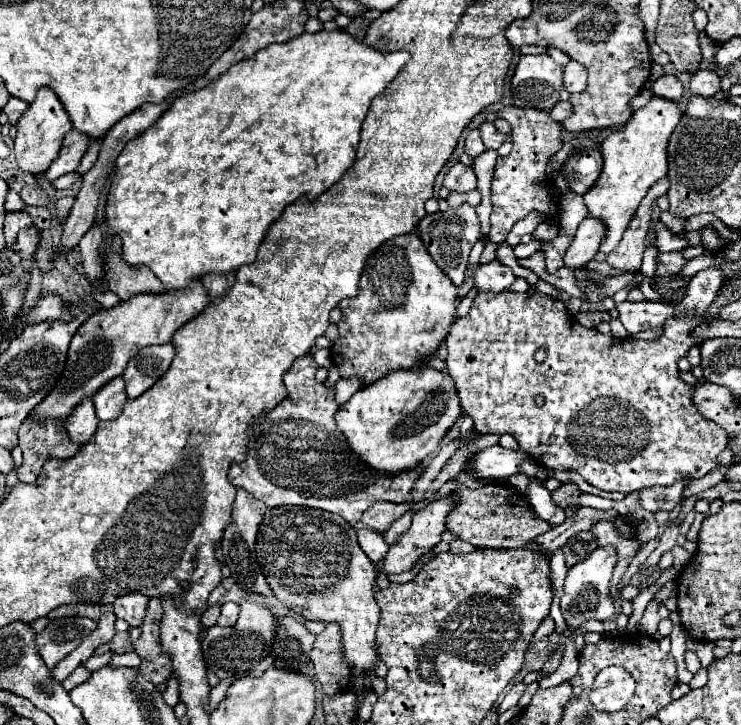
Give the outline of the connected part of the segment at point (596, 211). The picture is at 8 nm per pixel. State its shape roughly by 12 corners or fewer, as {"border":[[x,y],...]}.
{"border":[[653,95],[601,145],[603,171],[583,195],[609,253],[651,185],[667,175],[681,119]]}

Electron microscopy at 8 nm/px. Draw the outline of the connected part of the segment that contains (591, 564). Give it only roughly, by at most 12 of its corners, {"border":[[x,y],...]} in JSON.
{"border":[[615,547],[569,569],[561,611],[567,627],[609,619]]}

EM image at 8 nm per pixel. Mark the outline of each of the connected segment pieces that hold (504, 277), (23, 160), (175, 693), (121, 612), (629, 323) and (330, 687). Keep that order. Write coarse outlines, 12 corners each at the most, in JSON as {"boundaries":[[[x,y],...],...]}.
{"boundaries":[[[497,259],[473,273],[477,291],[505,291],[515,275]],[[43,87],[17,123],[15,161],[45,173],[73,129]],[[177,677],[167,679],[163,699],[171,707],[179,701]],[[143,593],[117,597],[113,609],[119,619],[139,627],[149,597]],[[619,303],[619,321],[635,335],[661,327],[669,303]],[[337,623],[317,635],[309,657],[327,697],[353,689]]]}

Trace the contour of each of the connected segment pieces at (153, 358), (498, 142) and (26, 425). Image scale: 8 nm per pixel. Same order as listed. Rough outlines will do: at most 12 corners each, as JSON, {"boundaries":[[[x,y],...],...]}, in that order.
{"boundaries":[[[171,343],[141,349],[127,365],[127,397],[151,389],[175,357]],[[493,123],[479,127],[487,149],[499,149],[505,135]],[[53,417],[23,421],[21,483],[33,483],[47,459],[81,449]]]}

